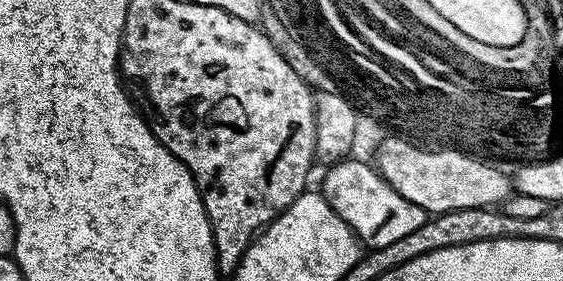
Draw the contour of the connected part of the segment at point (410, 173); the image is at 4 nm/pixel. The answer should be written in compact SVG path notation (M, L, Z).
M386 137L383 140L375 154L375 166L381 172L381 176L389 182L391 189L395 189L395 193L407 197L407 201L419 205L427 213L436 216L442 215L446 211L465 210L472 207L492 208L494 205L504 204L505 200L509 198L511 179L508 174L504 175L500 171L502 169L500 166L457 151L416 148L415 145L409 143L407 138L394 138Z

